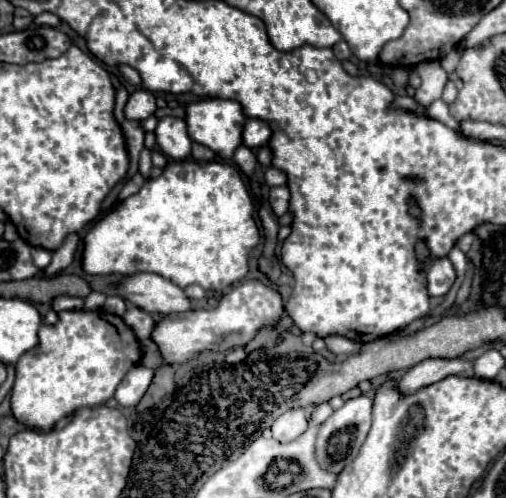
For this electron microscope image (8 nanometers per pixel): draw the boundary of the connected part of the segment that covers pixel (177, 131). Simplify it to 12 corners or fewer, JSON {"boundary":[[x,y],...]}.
{"boundary":[[163,117],[155,135],[165,155],[187,159],[185,119]]}

